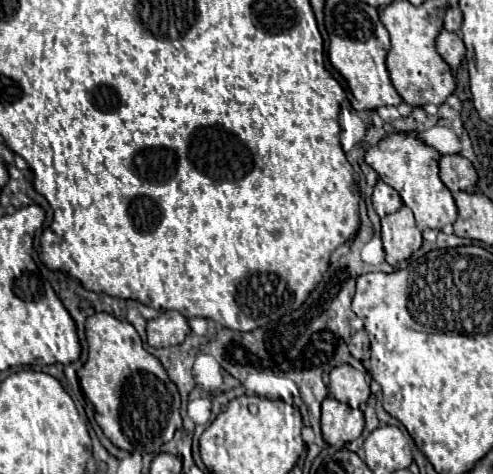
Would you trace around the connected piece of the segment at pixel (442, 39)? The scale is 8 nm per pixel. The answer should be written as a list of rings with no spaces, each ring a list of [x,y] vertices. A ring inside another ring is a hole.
[[[442,31],[436,39],[436,47],[438,47],[438,53],[440,57],[446,61],[446,65],[452,69],[452,73],[458,71],[460,63],[466,59],[466,47],[460,39],[458,33],[448,33],[448,31]]]

